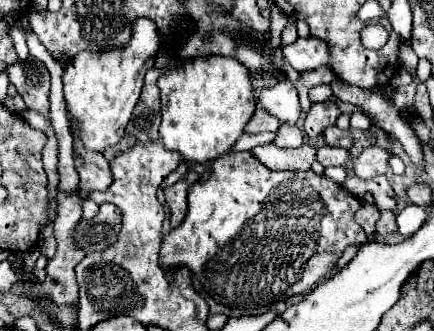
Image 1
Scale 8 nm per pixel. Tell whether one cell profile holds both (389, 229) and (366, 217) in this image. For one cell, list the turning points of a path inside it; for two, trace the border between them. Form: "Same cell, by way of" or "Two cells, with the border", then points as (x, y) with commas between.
Two cells, with the border (377, 233), (376, 223), (377, 220), (380, 218), (381, 212)

